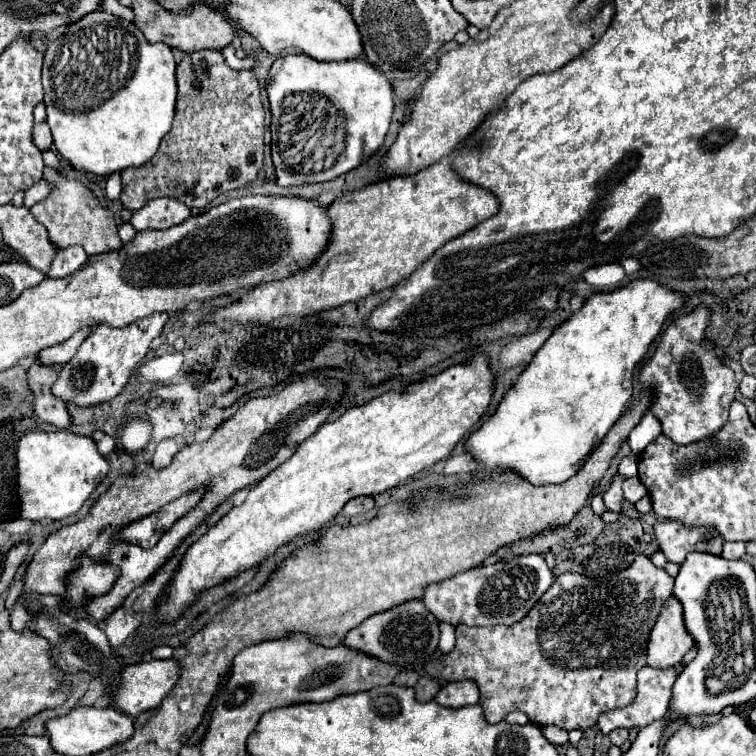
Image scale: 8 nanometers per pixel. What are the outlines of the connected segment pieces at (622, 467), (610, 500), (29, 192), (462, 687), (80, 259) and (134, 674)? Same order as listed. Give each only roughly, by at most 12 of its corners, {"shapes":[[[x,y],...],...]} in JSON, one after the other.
{"shapes":[[[624,457],[618,465],[618,473],[624,477],[636,475],[636,457]],[[614,477],[612,487],[604,493],[606,511],[622,511],[622,481]],[[42,179],[26,189],[24,205],[32,207],[52,193],[52,185]],[[472,681],[446,683],[436,703],[444,707],[476,705],[478,687]],[[80,245],[60,249],[48,275],[66,277],[88,261]],[[176,659],[124,667],[112,703],[132,717],[162,703],[180,679]]]}

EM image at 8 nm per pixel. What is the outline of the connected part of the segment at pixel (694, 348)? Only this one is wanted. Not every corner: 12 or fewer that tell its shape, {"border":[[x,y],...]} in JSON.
{"border":[[710,307],[670,321],[638,375],[676,445],[720,431],[738,387]]}

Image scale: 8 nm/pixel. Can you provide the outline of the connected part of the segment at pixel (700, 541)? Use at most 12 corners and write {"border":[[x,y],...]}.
{"border":[[658,521],[654,537],[678,565],[692,551],[720,555],[716,527]]}

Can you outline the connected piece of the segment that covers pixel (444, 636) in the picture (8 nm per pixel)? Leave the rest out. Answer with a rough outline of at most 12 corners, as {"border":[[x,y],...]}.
{"border":[[440,621],[438,648],[441,653],[452,651],[454,627]]}

